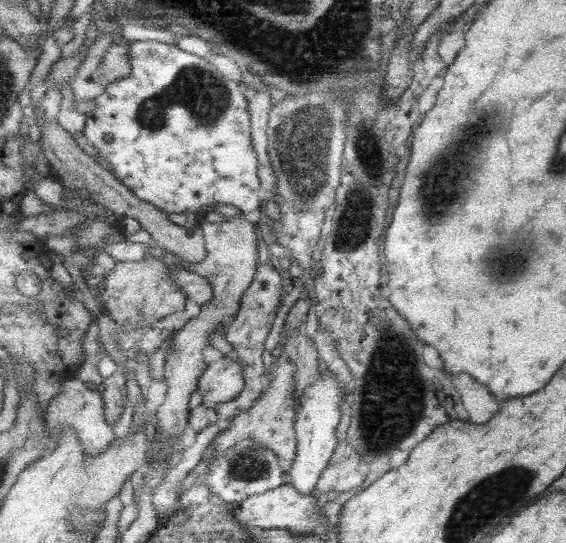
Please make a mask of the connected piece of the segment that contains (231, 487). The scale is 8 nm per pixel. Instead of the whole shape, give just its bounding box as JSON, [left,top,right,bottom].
[206,439,288,506]

